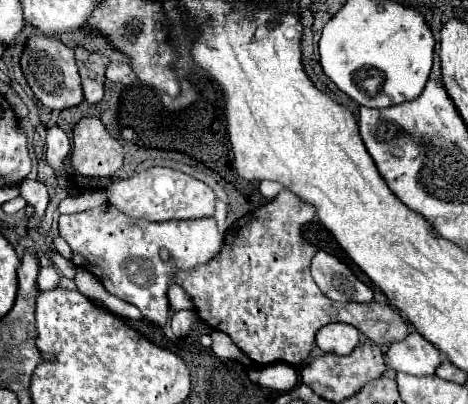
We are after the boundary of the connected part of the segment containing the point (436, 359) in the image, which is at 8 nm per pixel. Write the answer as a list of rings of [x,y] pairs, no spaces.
[[[411,332],[405,340],[393,342],[389,346],[387,360],[395,372],[429,376],[435,374],[437,366],[441,364],[441,352],[419,332]]]

